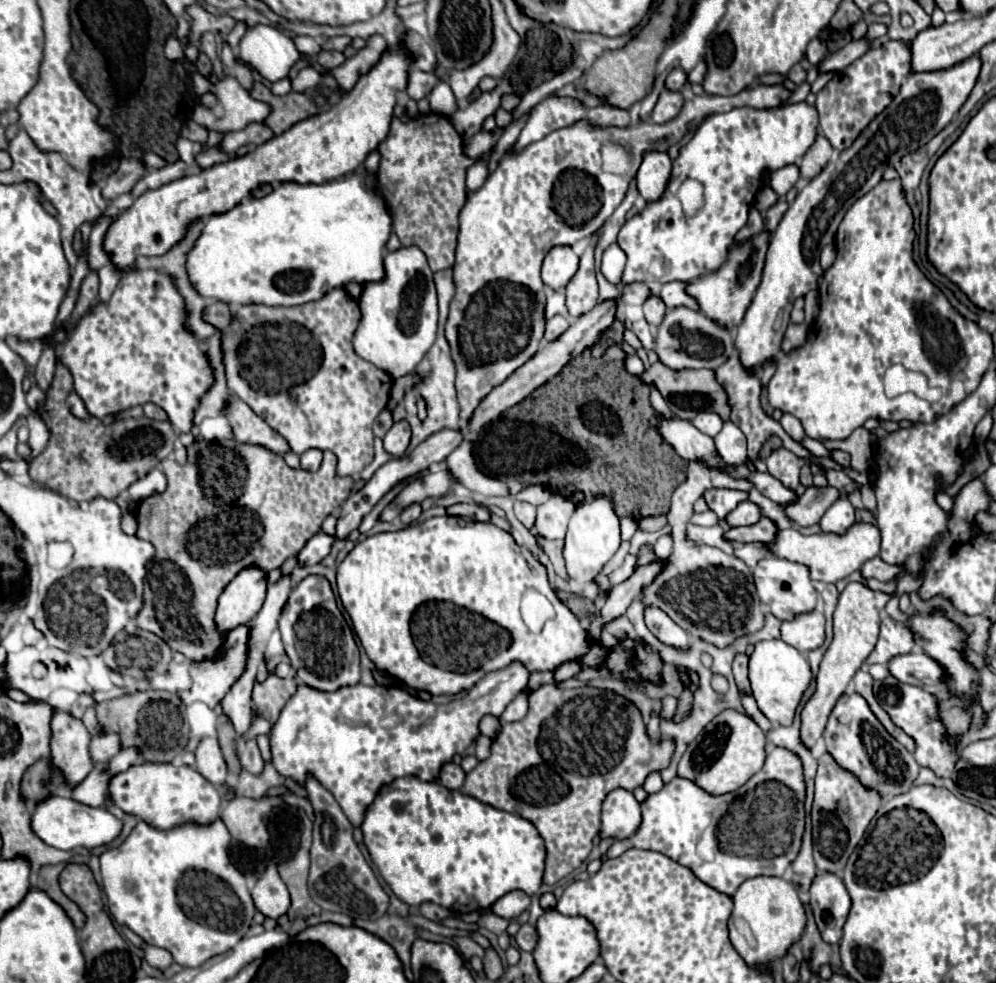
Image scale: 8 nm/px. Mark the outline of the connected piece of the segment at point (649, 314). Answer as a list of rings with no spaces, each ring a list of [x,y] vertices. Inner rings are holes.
[[[650,294],[650,296],[646,298],[646,302],[644,302],[642,308],[644,308],[644,314],[646,314],[648,324],[658,326],[658,324],[662,322],[662,316],[664,316],[664,312],[666,312],[666,306],[664,306],[664,302],[662,302],[660,296]]]

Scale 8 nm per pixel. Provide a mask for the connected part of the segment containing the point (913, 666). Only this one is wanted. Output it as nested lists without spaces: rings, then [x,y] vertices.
[[[914,646],[908,654],[900,654],[888,660],[888,672],[904,684],[942,684],[942,666],[924,654],[920,646]]]

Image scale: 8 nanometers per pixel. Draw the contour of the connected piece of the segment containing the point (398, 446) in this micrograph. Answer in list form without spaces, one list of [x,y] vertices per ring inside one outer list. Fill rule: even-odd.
[[[406,420],[394,422],[390,432],[384,436],[384,448],[392,456],[404,456],[406,448],[410,444],[410,424]]]

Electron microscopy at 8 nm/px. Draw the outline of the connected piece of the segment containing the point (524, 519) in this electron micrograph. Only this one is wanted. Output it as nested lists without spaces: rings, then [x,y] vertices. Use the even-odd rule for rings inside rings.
[[[514,502],[514,514],[526,528],[530,528],[530,524],[534,524],[534,512],[536,512],[536,506],[532,506],[528,502]]]

